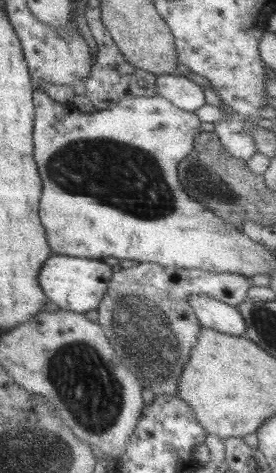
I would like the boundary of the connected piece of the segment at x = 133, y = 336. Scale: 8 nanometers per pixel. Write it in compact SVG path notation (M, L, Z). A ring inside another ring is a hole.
M145 262L129 268L116 267L107 285L104 297L97 306L97 325L109 340L120 365L129 369L142 389L149 388L153 395L177 395L179 375L188 362L191 349L197 344L199 322L189 306L189 295L209 295L227 305L236 306L248 299L251 279L237 273L207 273L201 269L183 269Z

